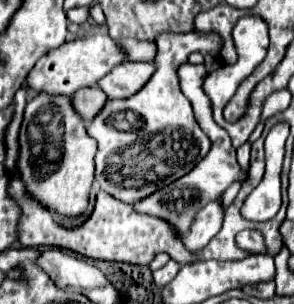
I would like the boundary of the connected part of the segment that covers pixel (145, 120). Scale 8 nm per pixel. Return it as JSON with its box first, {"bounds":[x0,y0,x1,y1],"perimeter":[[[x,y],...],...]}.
{"bounds":[88,30,222,204],"perimeter":[[[192,30],[186,34],[162,32],[154,42],[158,46],[158,56],[152,80],[128,100],[108,100],[104,112],[100,112],[100,116],[96,116],[88,126],[88,134],[98,140],[96,182],[104,192],[128,204],[150,196],[164,184],[170,184],[174,176],[184,176],[208,154],[212,146],[210,138],[194,118],[190,100],[180,90],[176,64],[188,60],[192,52],[207,51],[207,62],[217,66],[207,72],[216,70],[222,64],[222,38],[216,32]]]}

